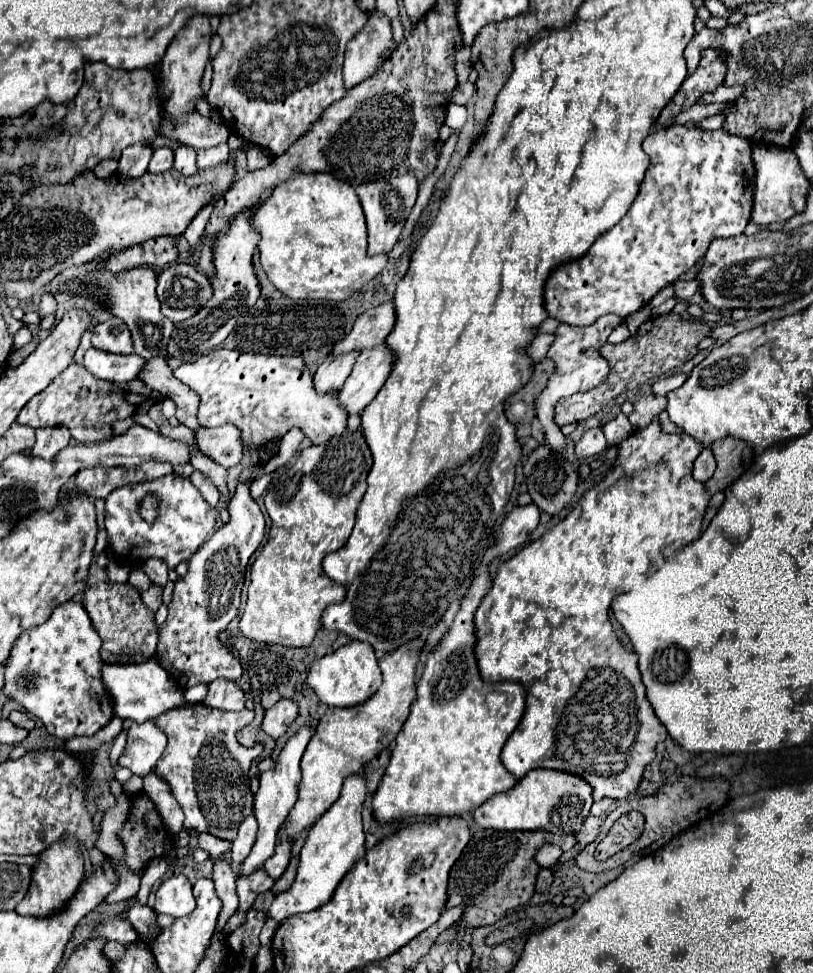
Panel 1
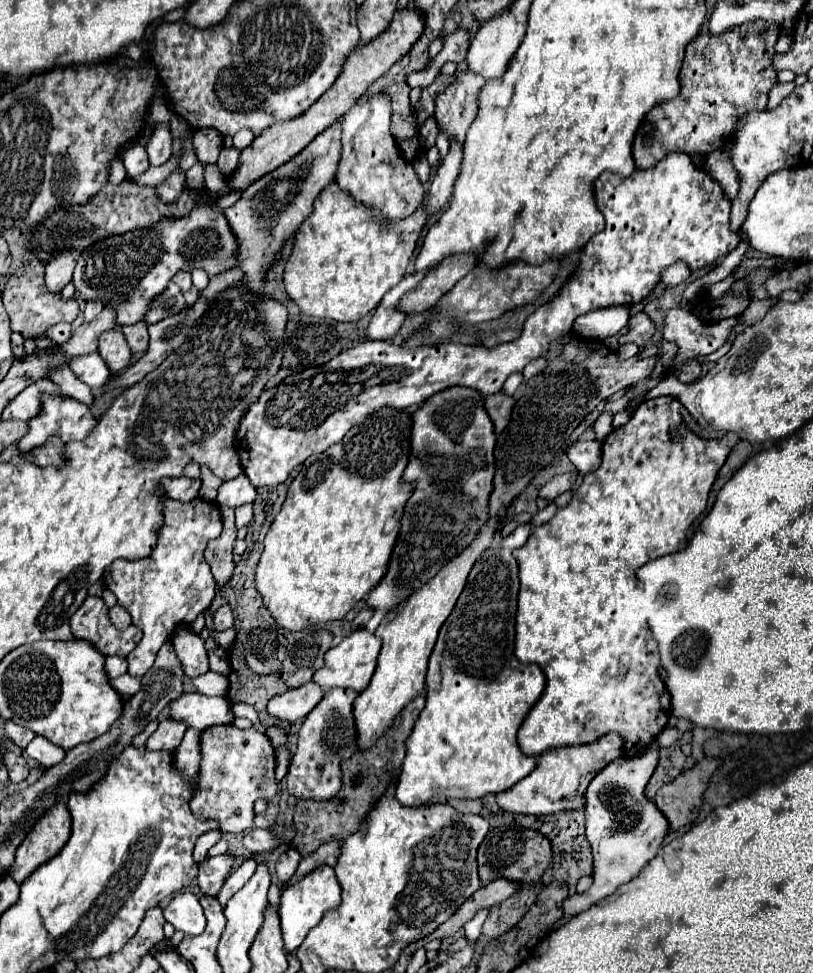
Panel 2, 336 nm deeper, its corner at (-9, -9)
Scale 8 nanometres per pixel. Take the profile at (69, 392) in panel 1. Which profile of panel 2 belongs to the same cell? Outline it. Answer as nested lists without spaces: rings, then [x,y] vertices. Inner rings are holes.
[[[41,380],[41,382],[35,382],[33,386],[27,386],[21,394],[17,394],[17,398],[13,398],[9,402],[9,406],[5,406],[3,410],[3,420],[23,420],[23,422],[29,422],[31,418],[35,418],[41,410],[41,394],[43,392],[49,392],[49,394],[59,394],[57,386],[49,380]]]

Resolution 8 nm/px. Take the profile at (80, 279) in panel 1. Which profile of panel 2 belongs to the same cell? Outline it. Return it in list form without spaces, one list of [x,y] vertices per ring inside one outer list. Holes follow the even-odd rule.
[[[195,202],[193,210],[183,218],[161,218],[151,228],[131,230],[129,234],[117,234],[95,242],[81,252],[75,264],[73,282],[85,300],[99,300],[105,306],[115,308],[117,324],[125,326],[145,318],[151,298],[161,294],[179,270],[201,268],[209,276],[217,276],[237,266],[237,250],[239,242],[231,232],[225,214],[213,210],[207,202]]]

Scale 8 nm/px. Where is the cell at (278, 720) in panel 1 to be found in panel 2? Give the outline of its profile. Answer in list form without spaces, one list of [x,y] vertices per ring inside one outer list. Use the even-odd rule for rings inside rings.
[[[307,682],[305,686],[299,688],[289,688],[285,694],[277,694],[277,698],[269,700],[269,714],[277,716],[287,722],[303,720],[323,698],[321,686],[315,682]]]

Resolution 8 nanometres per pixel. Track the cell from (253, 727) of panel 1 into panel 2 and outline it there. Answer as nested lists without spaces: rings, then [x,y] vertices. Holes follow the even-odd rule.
[[[235,640],[235,644],[229,650],[229,662],[231,662],[231,674],[229,674],[227,698],[231,700],[231,696],[243,696],[243,702],[251,704],[257,710],[259,720],[265,728],[273,724],[279,726],[279,720],[267,714],[267,702],[273,696],[287,690],[287,686],[281,682],[281,676],[279,674],[267,674],[267,676],[253,674],[243,658],[243,648],[239,640]]]

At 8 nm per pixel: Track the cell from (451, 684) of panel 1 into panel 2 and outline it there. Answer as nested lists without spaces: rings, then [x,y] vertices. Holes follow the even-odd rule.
[[[521,524],[515,528],[513,534],[509,534],[507,538],[499,538],[495,544],[503,544],[503,546],[491,546],[485,550],[485,554],[481,554],[481,558],[477,558],[473,570],[469,572],[467,578],[467,586],[461,592],[461,598],[457,600],[453,612],[449,614],[449,618],[443,622],[441,630],[439,630],[439,638],[437,644],[429,656],[429,668],[427,668],[427,704],[421,710],[411,736],[407,738],[407,756],[401,768],[401,776],[397,782],[397,800],[405,806],[419,806],[425,804],[429,800],[437,800],[437,798],[467,798],[467,800],[475,800],[475,798],[483,798],[485,794],[499,794],[507,788],[511,788],[513,784],[517,784],[521,778],[525,778],[527,774],[533,772],[537,760],[533,756],[527,756],[521,752],[519,744],[517,744],[517,730],[521,726],[521,722],[525,720],[527,712],[533,708],[533,704],[541,698],[543,688],[545,688],[545,674],[537,664],[523,664],[517,660],[515,656],[515,612],[517,612],[517,592],[519,592],[519,578],[517,578],[517,560],[513,558],[513,550],[515,546],[523,546],[529,538],[529,524]]]

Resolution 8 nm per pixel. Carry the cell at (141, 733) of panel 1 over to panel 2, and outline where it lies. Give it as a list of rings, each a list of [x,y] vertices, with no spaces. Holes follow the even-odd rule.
[[[169,716],[169,718],[159,722],[159,728],[149,736],[145,746],[149,750],[169,750],[169,752],[173,752],[181,744],[185,730],[187,730],[185,722],[179,722],[179,720]]]

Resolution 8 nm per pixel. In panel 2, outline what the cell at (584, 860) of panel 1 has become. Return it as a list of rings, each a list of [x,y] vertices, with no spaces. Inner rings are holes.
[[[703,758],[691,770],[683,770],[657,792],[655,804],[667,816],[671,830],[679,830],[697,818],[701,796],[717,766],[719,758]]]

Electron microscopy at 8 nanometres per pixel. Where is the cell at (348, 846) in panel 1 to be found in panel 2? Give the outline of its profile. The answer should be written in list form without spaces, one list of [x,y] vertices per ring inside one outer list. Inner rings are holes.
[[[321,866],[317,870],[313,870],[311,874],[307,874],[301,882],[287,886],[281,894],[281,904],[279,904],[279,918],[281,918],[281,934],[283,934],[283,946],[287,952],[293,952],[301,946],[301,942],[305,940],[305,936],[309,934],[311,928],[315,928],[323,914],[327,910],[337,908],[341,902],[341,886],[335,878],[333,868],[329,866]]]

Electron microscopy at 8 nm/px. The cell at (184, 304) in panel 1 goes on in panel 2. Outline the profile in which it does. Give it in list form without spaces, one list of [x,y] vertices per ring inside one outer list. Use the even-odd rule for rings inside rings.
[[[169,282],[167,288],[161,294],[157,294],[157,298],[153,298],[153,302],[149,304],[145,320],[149,324],[155,324],[163,318],[169,318],[171,314],[177,314],[183,308],[185,308],[183,292],[179,290],[179,286],[175,282]]]

